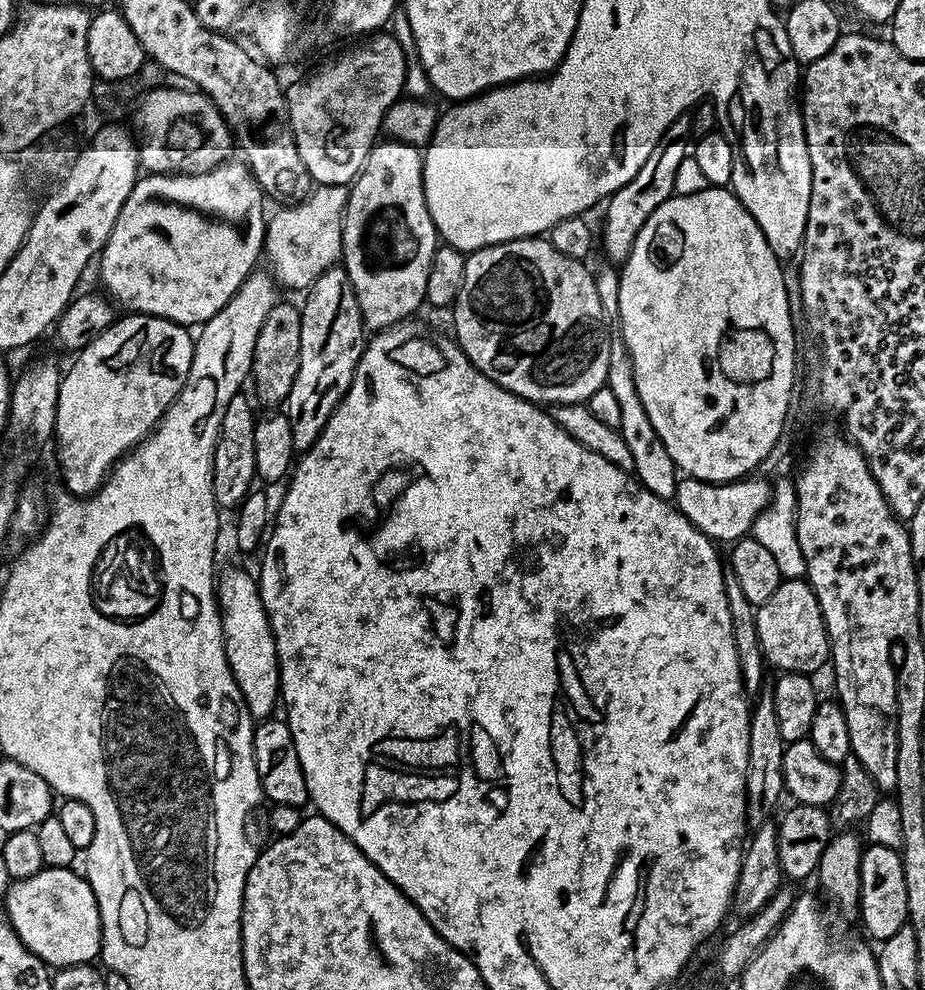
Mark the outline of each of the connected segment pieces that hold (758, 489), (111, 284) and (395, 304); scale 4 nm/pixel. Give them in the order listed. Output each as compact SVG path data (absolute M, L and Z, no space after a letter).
M684 476L676 483L672 500L681 514L700 532L706 533L710 540L732 544L751 531L758 514L772 500L772 484L770 480L754 479L754 476L726 484L712 484L706 480Z
M229 158L223 164L214 166L205 172L189 172L187 174L144 174L139 177L130 190L130 198L126 198L126 206L122 206L122 214L118 214L118 222L114 222L114 230L110 230L108 241L104 249L100 251L98 265L100 264L100 280L104 283L103 291L121 309L132 314L143 314L146 316L160 316L163 320L173 320L176 324L185 326L203 326L207 320L214 318L226 302L242 286L242 282L257 267L256 259L264 252L264 233L266 223L266 211L264 212L266 197L260 190L260 183L252 177L252 171L248 169L247 163L240 158Z
M395 138L383 142L372 145L363 170L352 181L348 189L344 224L341 226L342 266L348 271L358 306L362 310L364 327L368 330L392 328L399 320L414 315L420 304L425 303L426 278L430 278L430 262L438 247L438 233L424 197L424 158L421 149Z

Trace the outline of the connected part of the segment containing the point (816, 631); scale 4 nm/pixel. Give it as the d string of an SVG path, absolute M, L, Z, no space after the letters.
M781 579L778 590L766 598L756 609L758 622L758 642L764 652L765 661L781 673L802 672L816 674L820 667L830 660L828 631L818 606L816 590L807 579Z

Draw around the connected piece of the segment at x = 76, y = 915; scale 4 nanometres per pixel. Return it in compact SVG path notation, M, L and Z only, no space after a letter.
M47 866L40 869L38 874L34 874L30 878L22 878L21 880L12 880L8 886L8 892L2 897L3 911L8 913L8 920L12 924L13 930L18 934L18 938L22 943L34 953L43 964L51 966L53 969L72 968L75 964L91 965L92 959L95 961L100 954L100 911L98 910L98 902L94 898L94 890L88 885L87 879L79 871L73 870L71 867L66 868L49 868Z

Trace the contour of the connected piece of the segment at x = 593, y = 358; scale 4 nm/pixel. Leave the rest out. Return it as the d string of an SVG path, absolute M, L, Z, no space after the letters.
M525 238L522 240L507 240L501 244L491 244L479 248L477 252L467 253L466 278L462 278L462 290L458 294L454 307L451 309L452 324L456 327L454 339L460 349L470 358L470 362L486 378L490 378L498 386L510 390L523 400L530 400L541 406L555 406L557 404L583 404L591 398L599 388L608 382L608 367L610 366L610 350L613 337L608 336L609 321L605 319L602 304L599 301L598 286L594 272L582 260L566 258L566 254L558 254L547 238Z

